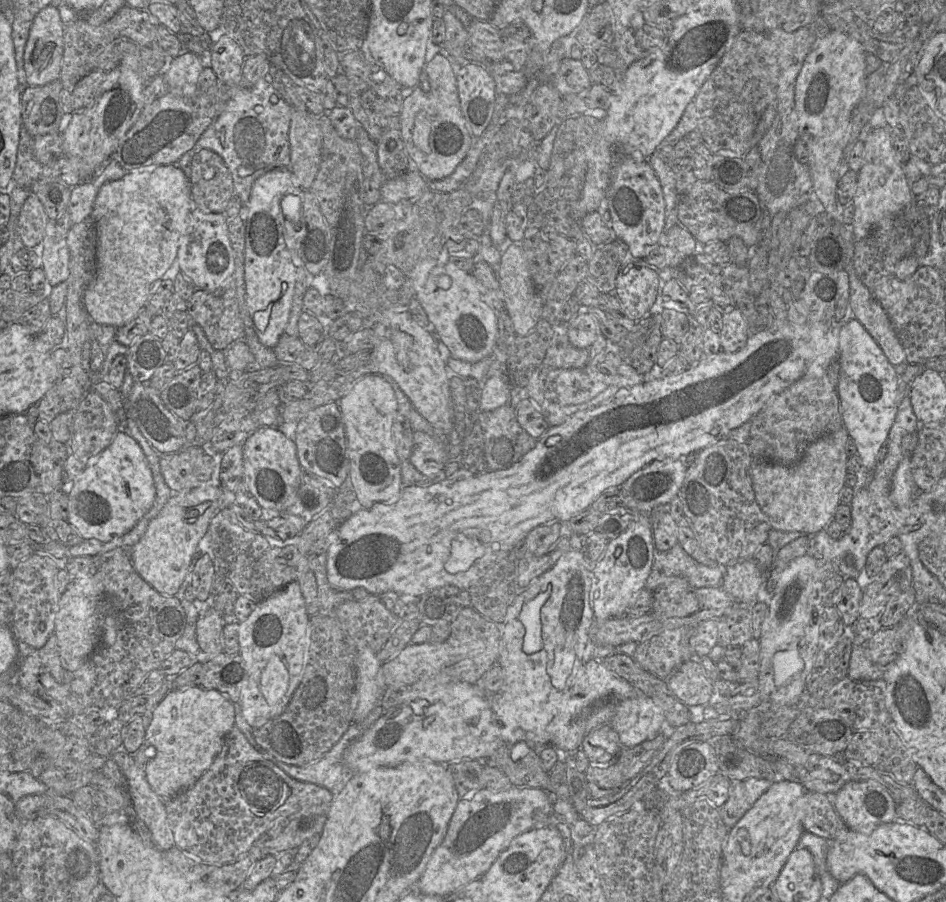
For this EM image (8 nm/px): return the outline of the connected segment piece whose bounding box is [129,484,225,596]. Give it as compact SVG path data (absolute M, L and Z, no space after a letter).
M200 486L182 492L173 492L159 514L148 524L140 540L129 549L135 571L158 592L176 596L187 569L215 515L222 510L225 489Z

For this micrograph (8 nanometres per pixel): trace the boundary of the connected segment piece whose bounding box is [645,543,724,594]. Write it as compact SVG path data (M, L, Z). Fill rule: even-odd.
M677 543L668 551L655 552L645 587L655 594L664 580L672 576L684 577L692 588L722 587L724 568L699 563Z

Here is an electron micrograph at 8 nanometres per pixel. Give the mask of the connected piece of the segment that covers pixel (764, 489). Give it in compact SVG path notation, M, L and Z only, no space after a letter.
M844 426L812 442L802 459L793 465L754 459L751 467L752 486L760 508L772 529L796 531L812 536L834 519L840 493L847 475L846 453L849 435Z

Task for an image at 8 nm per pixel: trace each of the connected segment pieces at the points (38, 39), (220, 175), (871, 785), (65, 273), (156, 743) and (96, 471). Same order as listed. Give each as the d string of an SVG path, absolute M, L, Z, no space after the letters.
M53 5L36 14L23 55L28 86L42 86L60 79L64 30L59 11Z
M202 149L191 161L191 195L195 207L204 212L222 213L236 194L231 173L217 153Z
M851 781L846 783L832 796L832 804L838 815L848 828L853 831L870 834L879 825L887 824L895 820L903 820L896 816L896 801L878 781Z
M49 219L38 251L41 269L46 275L49 287L65 282L70 277L70 251L67 237L57 227L55 220Z
M190 686L171 690L155 707L145 743L152 760L145 771L150 786L163 800L191 787L211 766L224 739L235 726L237 705L216 689Z
M119 429L110 445L99 455L88 460L83 472L72 481L65 481L63 490L68 495L67 522L83 537L108 542L130 531L152 507L156 489L151 468L137 443L124 430Z

